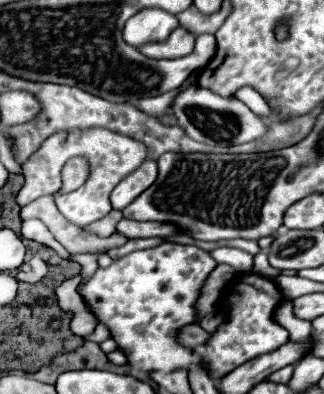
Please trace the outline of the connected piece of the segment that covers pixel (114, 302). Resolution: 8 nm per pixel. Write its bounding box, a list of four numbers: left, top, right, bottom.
[81,242,217,372]

